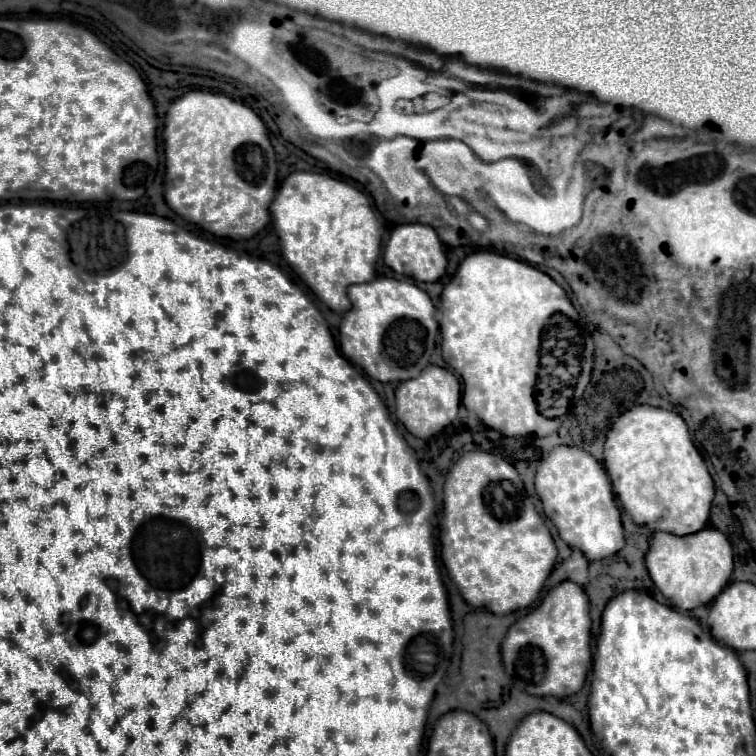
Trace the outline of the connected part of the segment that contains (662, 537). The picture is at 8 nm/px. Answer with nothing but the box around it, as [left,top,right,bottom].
[645,527,734,611]

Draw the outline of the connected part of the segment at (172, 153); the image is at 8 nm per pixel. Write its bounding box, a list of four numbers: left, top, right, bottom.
[165,89,277,239]

